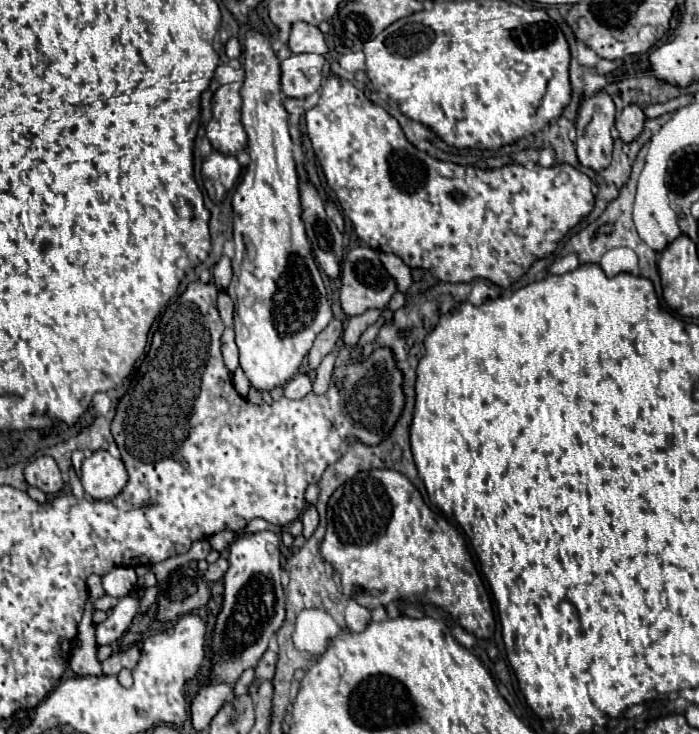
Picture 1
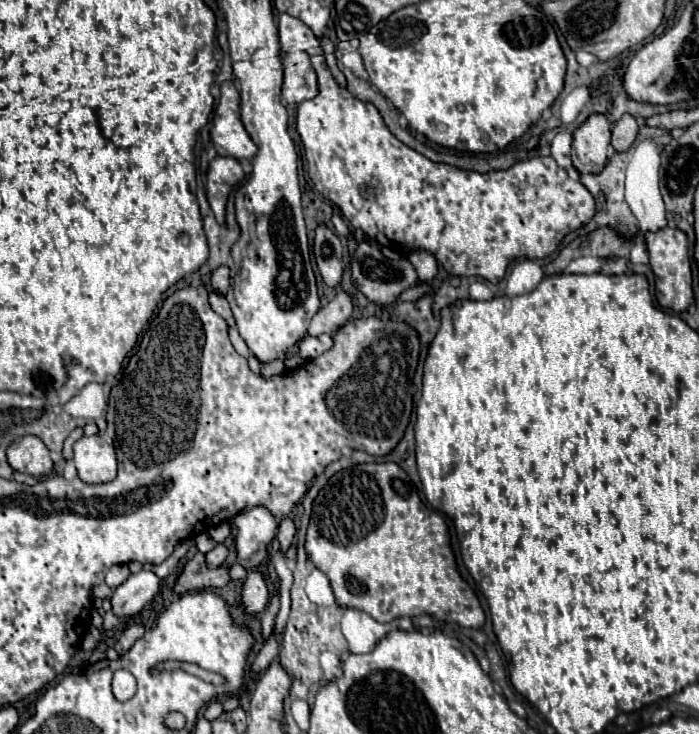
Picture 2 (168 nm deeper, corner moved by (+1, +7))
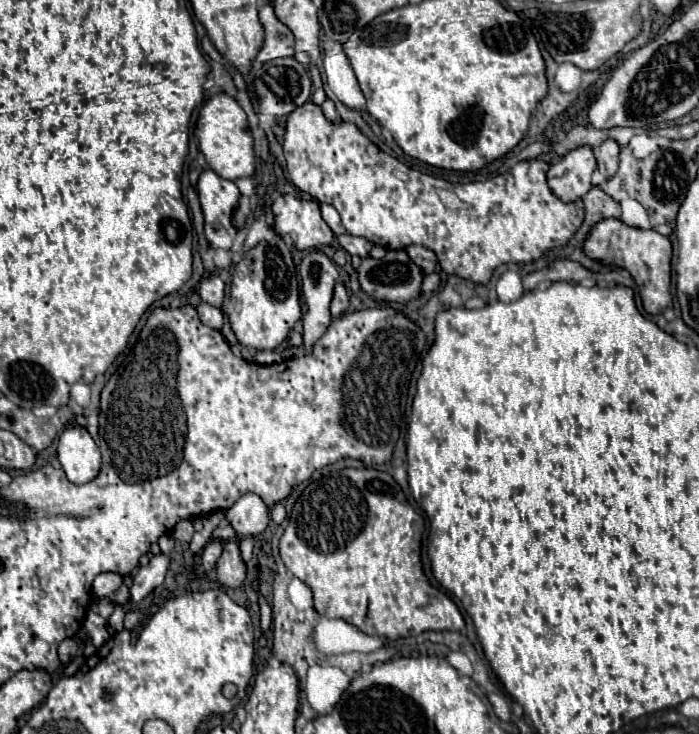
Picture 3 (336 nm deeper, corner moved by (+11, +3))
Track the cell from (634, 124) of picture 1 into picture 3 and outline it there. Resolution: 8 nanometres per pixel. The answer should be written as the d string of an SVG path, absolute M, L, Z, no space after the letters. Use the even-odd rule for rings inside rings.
M608 139L596 149L598 169L600 169L600 173L604 177L612 177L616 173L616 169L618 169L618 153L620 153L620 145L616 143L616 139Z

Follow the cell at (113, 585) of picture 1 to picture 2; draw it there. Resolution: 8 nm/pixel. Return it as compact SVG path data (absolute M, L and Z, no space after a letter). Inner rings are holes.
M114 565L114 567L110 567L110 571L106 573L106 583L108 583L112 589L116 589L118 585L122 585L122 581L126 581L128 575L130 575L130 571L128 571L126 565Z

